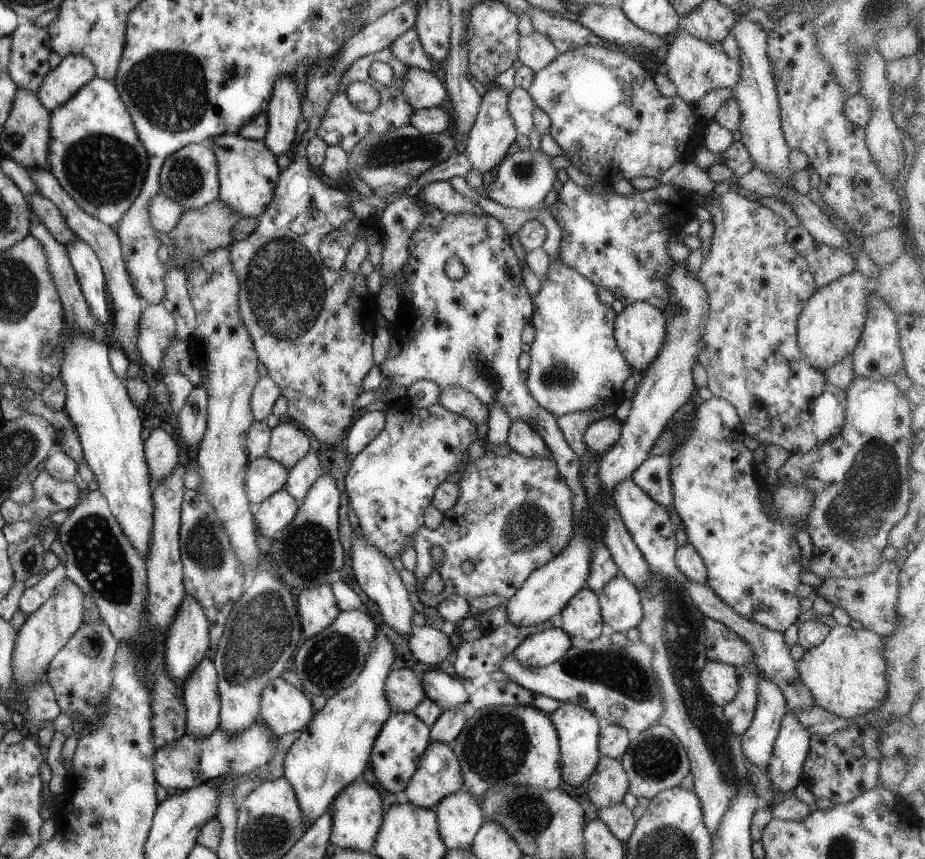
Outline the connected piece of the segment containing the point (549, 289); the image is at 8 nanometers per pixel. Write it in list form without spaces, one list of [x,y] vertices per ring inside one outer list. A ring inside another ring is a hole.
[[[551,260],[548,272],[541,278],[542,285],[534,296],[531,324],[536,338],[530,345],[530,367],[528,368],[528,391],[540,406],[557,418],[570,412],[592,410],[600,404],[619,406],[624,400],[623,386],[626,379],[636,375],[624,359],[614,336],[616,312],[611,305],[600,302],[597,288],[584,276],[564,265],[560,260]]]

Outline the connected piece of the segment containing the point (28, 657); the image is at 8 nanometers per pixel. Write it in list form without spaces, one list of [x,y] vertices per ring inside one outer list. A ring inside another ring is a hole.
[[[66,579],[56,586],[54,594],[48,598],[38,610],[28,616],[25,624],[19,630],[19,638],[15,646],[13,666],[20,682],[20,690],[28,684],[40,680],[48,671],[48,664],[69,641],[76,630],[84,624],[84,598],[85,594],[80,588]]]

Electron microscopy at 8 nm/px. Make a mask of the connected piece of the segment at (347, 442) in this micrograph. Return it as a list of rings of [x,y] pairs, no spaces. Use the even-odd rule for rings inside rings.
[[[382,411],[376,412],[359,412],[356,419],[352,422],[348,430],[348,437],[344,438],[344,446],[351,457],[358,455],[380,432],[385,426],[385,414]]]

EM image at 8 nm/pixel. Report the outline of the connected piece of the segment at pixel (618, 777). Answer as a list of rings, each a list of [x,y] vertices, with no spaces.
[[[600,758],[588,778],[588,796],[596,809],[610,808],[623,802],[629,791],[629,778],[618,759]]]

